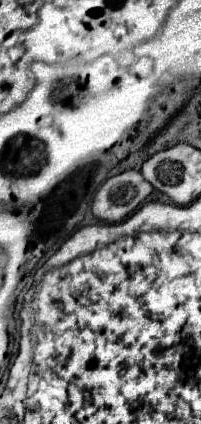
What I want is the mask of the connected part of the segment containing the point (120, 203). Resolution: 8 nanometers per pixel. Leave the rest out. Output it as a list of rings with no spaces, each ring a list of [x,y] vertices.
[[[126,170],[102,184],[92,202],[92,214],[102,222],[120,222],[134,214],[150,192],[152,184],[138,170]]]

